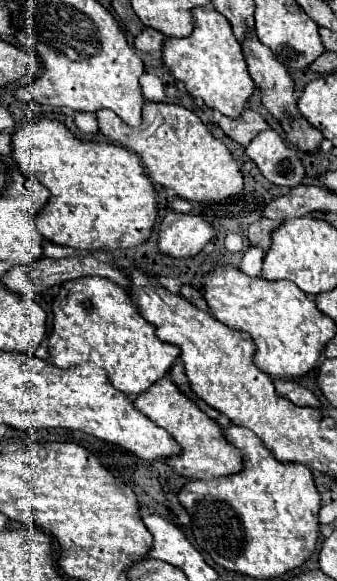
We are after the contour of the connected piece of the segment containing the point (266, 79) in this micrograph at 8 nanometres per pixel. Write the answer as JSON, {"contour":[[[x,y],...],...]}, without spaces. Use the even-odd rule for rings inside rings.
{"contour":[[[249,33],[243,43],[243,55],[251,79],[261,91],[263,107],[279,121],[299,117],[297,101],[293,97],[293,79],[275,55],[259,43],[255,33]]]}

